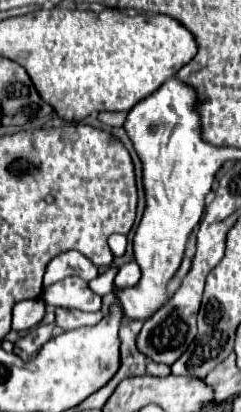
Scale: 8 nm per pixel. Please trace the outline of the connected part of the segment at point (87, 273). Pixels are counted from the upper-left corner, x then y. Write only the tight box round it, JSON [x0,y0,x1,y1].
[43,251,99,285]

